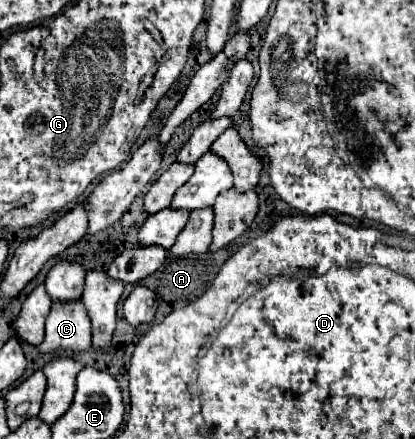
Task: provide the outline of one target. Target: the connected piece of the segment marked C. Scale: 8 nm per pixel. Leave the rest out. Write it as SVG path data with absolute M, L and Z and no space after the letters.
M84 302L76 304L52 304L46 318L46 338L38 346L40 352L74 350L82 352L90 348L90 324Z

